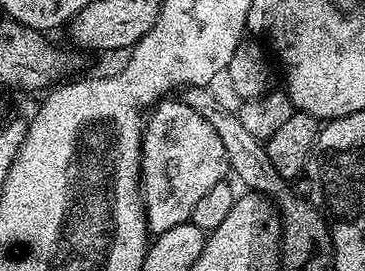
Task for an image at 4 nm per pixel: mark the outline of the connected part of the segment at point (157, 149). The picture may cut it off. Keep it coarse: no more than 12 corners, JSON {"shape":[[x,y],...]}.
{"shape":[[162,100],[141,132],[150,235],[190,221],[229,173],[195,108]]}

